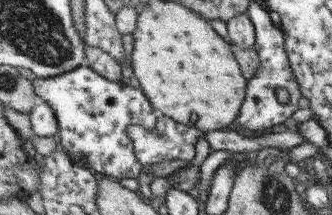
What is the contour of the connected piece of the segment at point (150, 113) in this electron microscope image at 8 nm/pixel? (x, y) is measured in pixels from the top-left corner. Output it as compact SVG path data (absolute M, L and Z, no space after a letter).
M87 63L60 76L36 76L33 84L40 100L54 109L59 122L60 142L68 153L88 157L90 165L103 176L118 180L140 179L144 164L138 160L127 130L131 124L152 128L157 126L160 117L141 86L108 80Z

